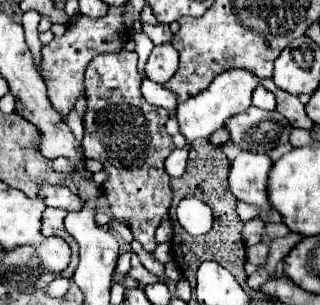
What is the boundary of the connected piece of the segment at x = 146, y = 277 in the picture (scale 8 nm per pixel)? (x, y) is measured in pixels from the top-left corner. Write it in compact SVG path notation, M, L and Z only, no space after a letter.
M132 253L132 267L130 267L128 273L130 273L134 279L138 279L140 285L148 285L148 283L152 283L152 281L158 281L154 275L150 275L150 273L144 269L144 265L142 265L140 259L138 259L138 255L134 255L134 253Z

